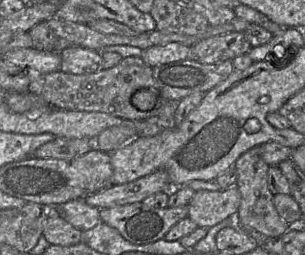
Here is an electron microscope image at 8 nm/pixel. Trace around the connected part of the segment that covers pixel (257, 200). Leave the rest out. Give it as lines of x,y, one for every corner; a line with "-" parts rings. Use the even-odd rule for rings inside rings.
254,147
242,154
235,162
233,169
237,174
236,188
240,193
240,206
234,215
235,224
244,230
254,230
269,239
277,239
289,229
288,225
278,214
274,205
274,195
268,187
267,173
270,166
259,155
259,147

